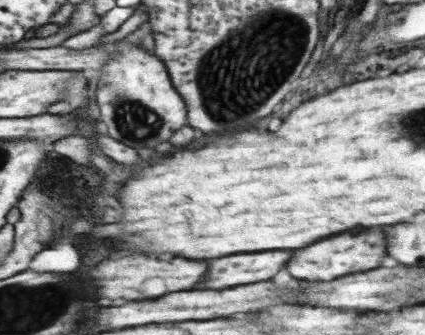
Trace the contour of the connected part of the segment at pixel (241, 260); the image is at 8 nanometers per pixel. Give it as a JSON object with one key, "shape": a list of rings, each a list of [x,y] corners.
{"shape":[[[269,250],[257,254],[233,254],[227,258],[219,258],[217,262],[213,262],[205,286],[223,290],[269,280],[287,264],[291,256],[293,252],[287,250]]]}

